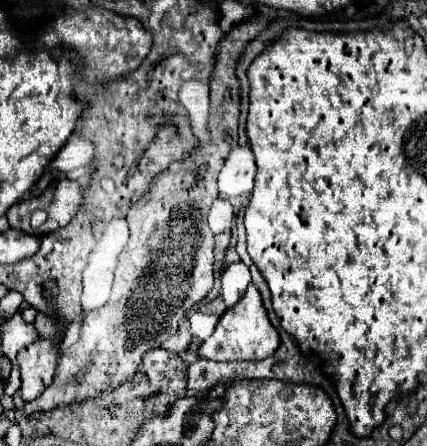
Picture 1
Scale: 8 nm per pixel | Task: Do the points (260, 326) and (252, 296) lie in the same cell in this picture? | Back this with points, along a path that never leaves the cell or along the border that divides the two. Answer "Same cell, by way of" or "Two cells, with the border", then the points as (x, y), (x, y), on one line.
Same cell, by way of (261, 325)

